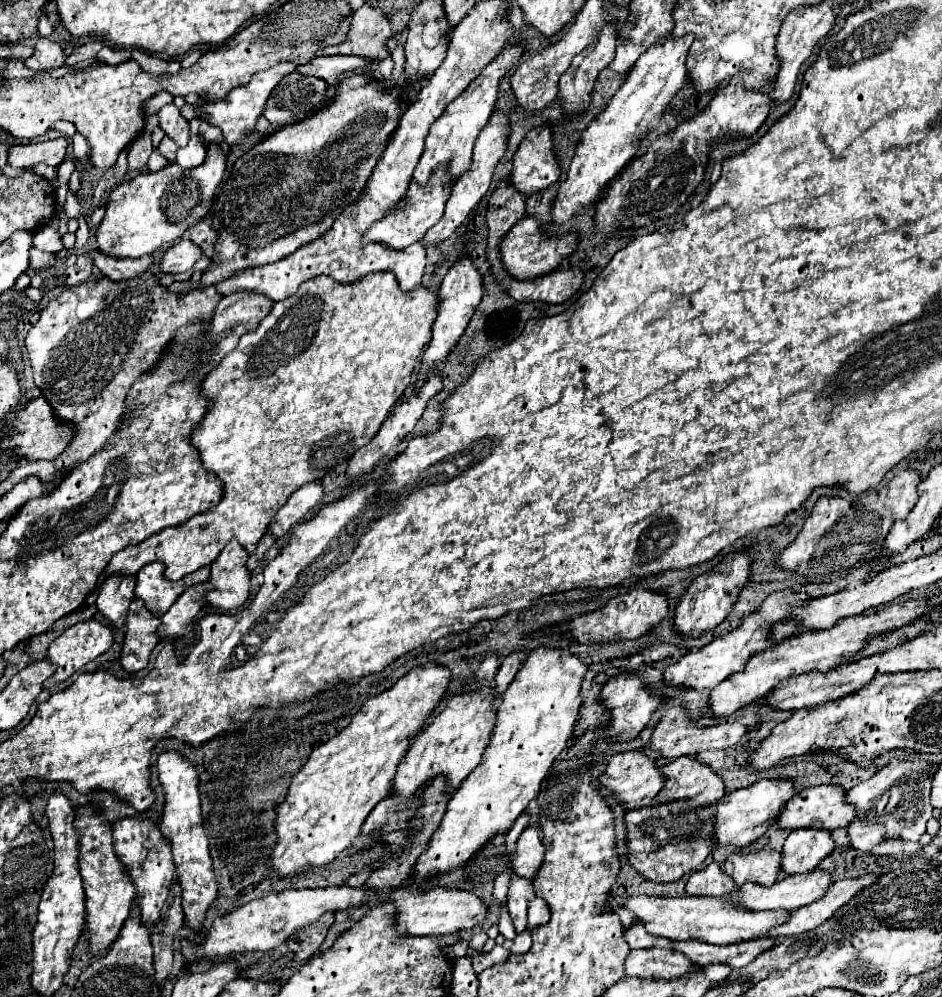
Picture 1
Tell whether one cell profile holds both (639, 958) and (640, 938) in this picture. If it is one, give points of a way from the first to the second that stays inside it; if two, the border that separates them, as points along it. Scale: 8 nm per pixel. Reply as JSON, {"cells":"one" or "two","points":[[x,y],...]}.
{"cells":"two","points":[[630,950],[658,948],[658,950],[669,950],[672,952],[676,951]]}

